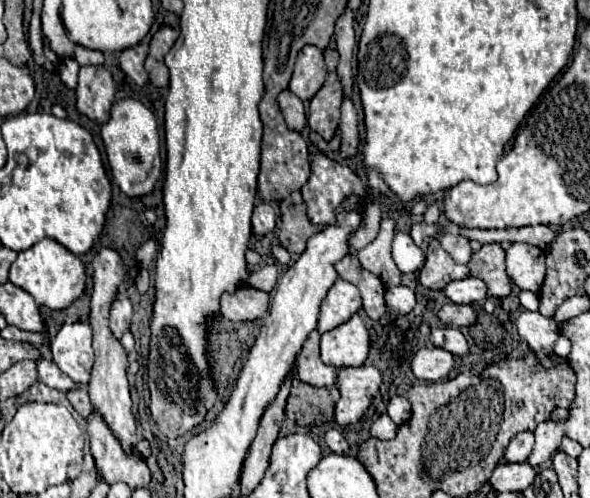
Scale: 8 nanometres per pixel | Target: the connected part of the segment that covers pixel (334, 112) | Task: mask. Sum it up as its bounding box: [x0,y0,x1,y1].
[308,49,342,141]

